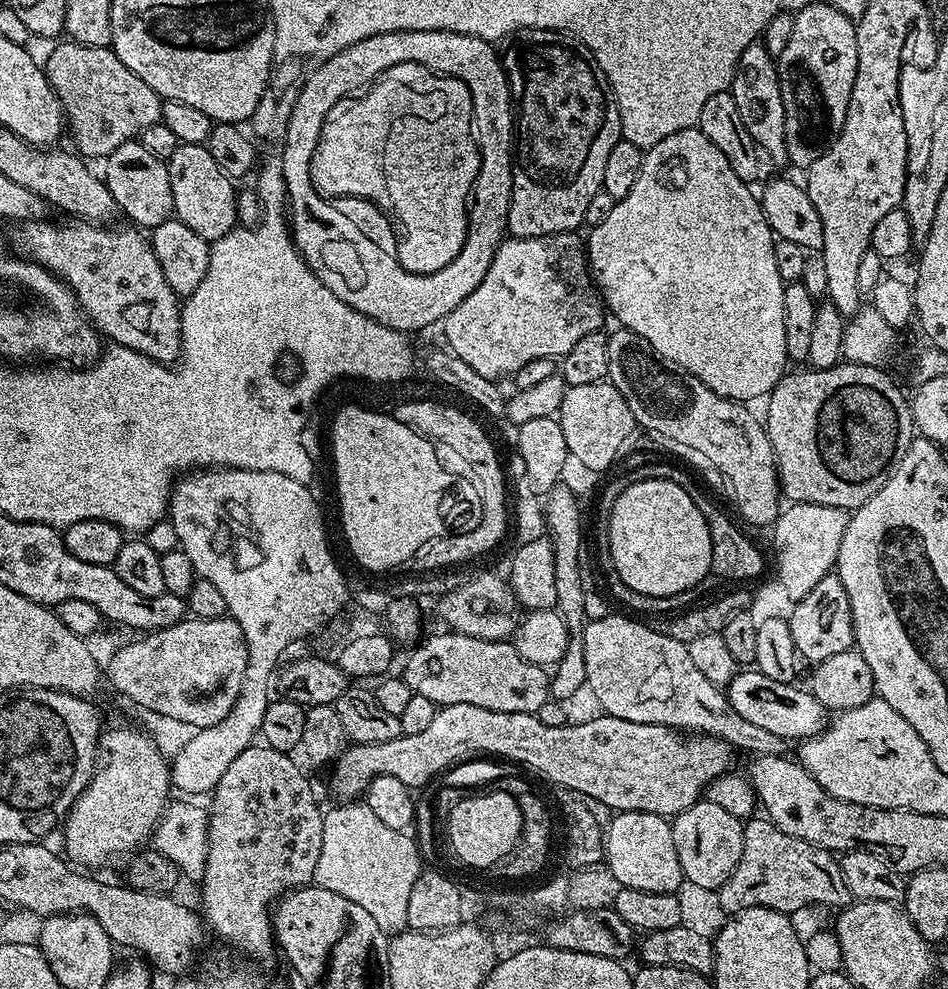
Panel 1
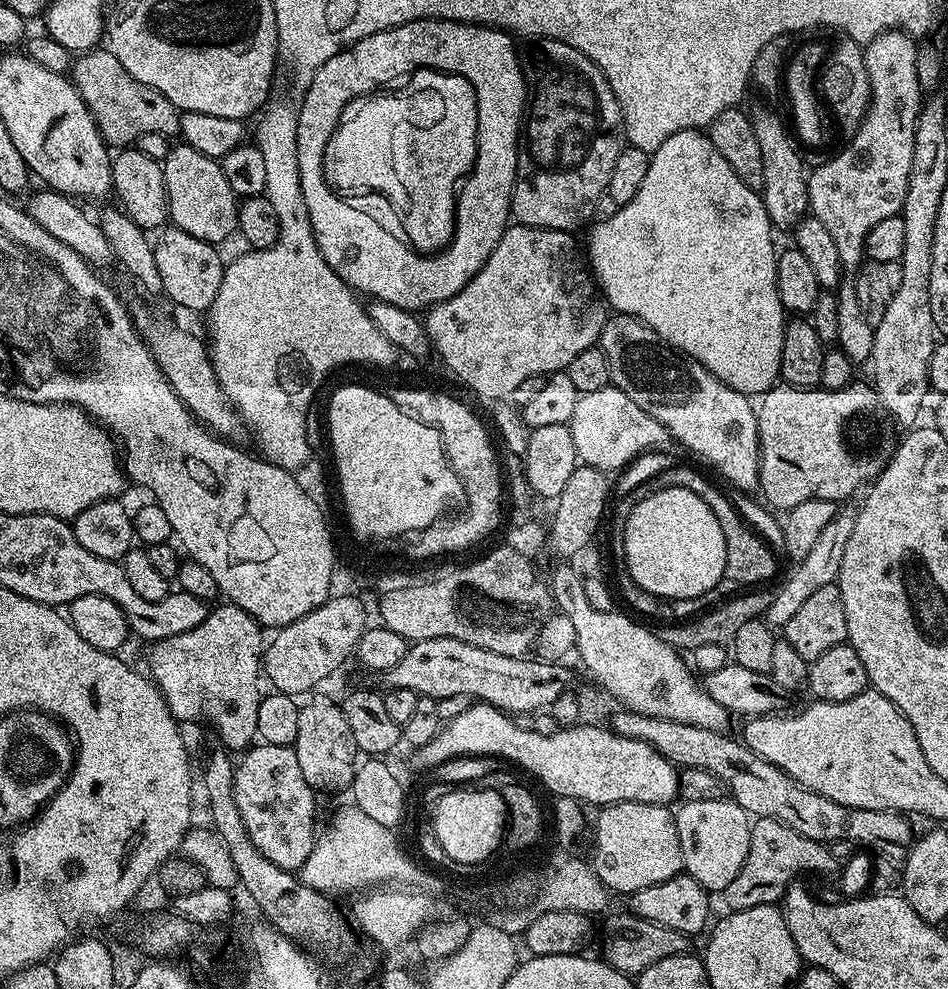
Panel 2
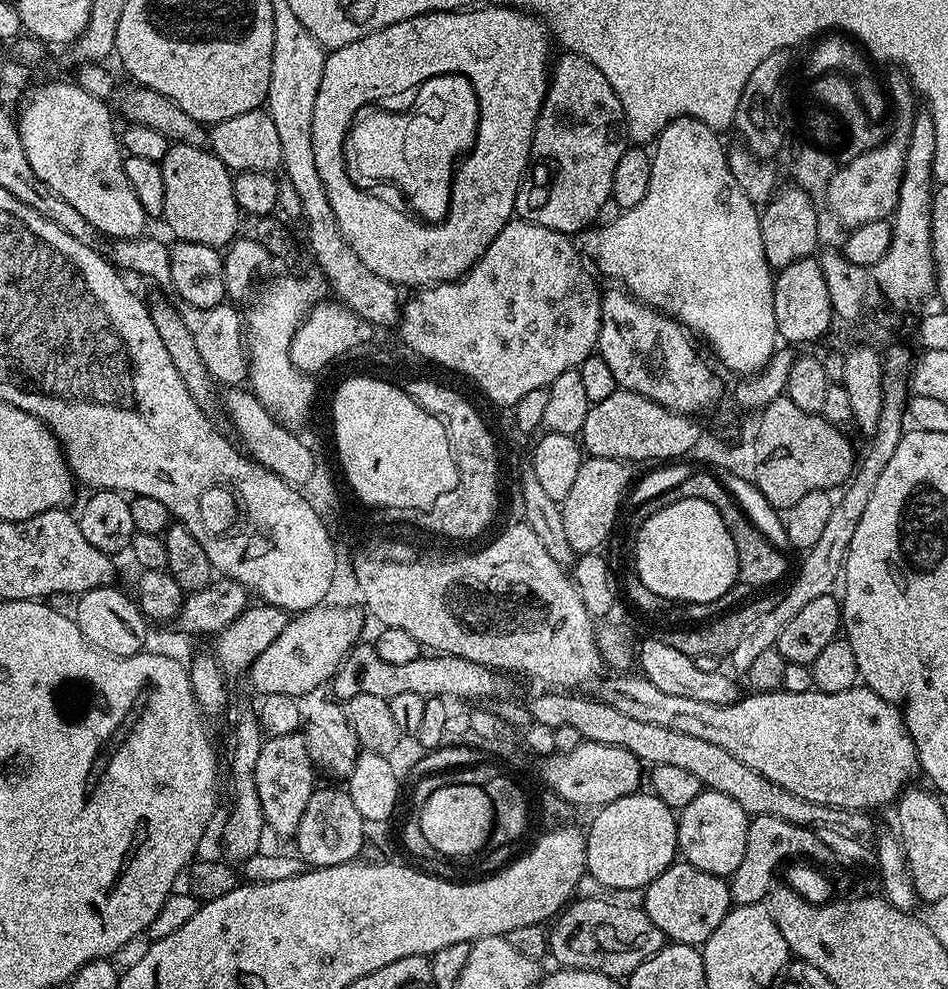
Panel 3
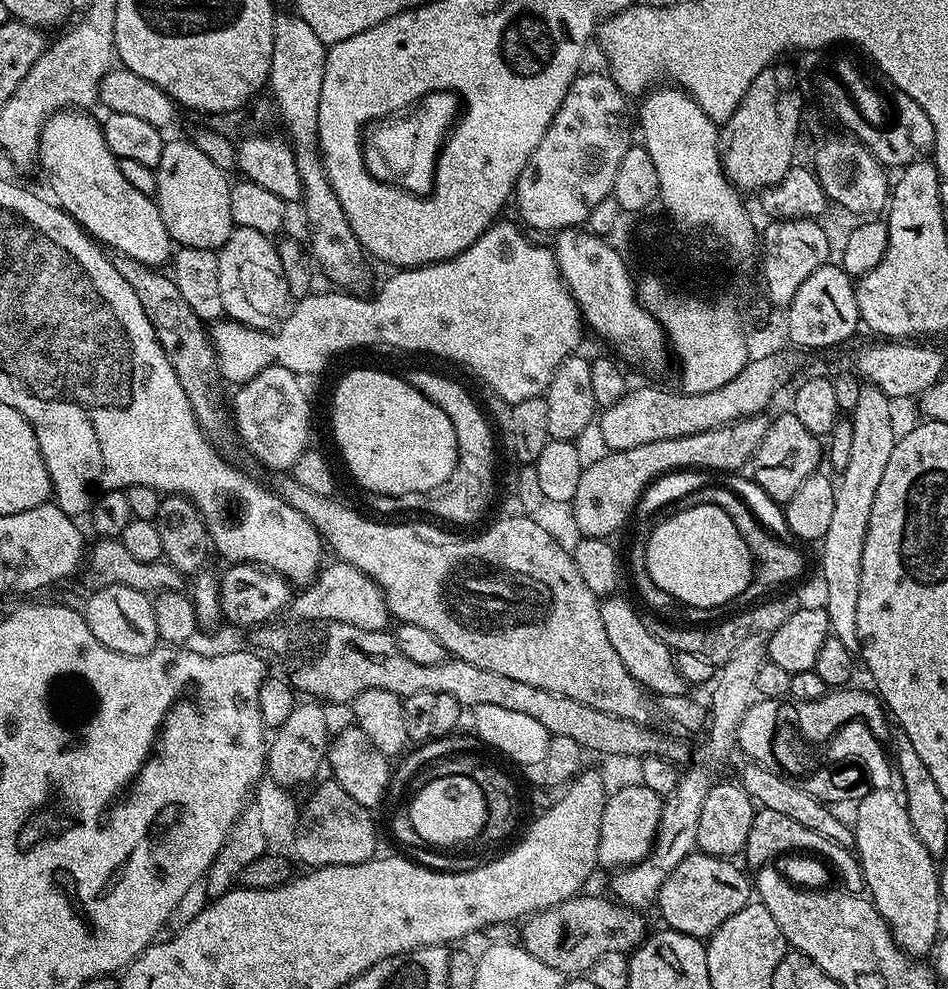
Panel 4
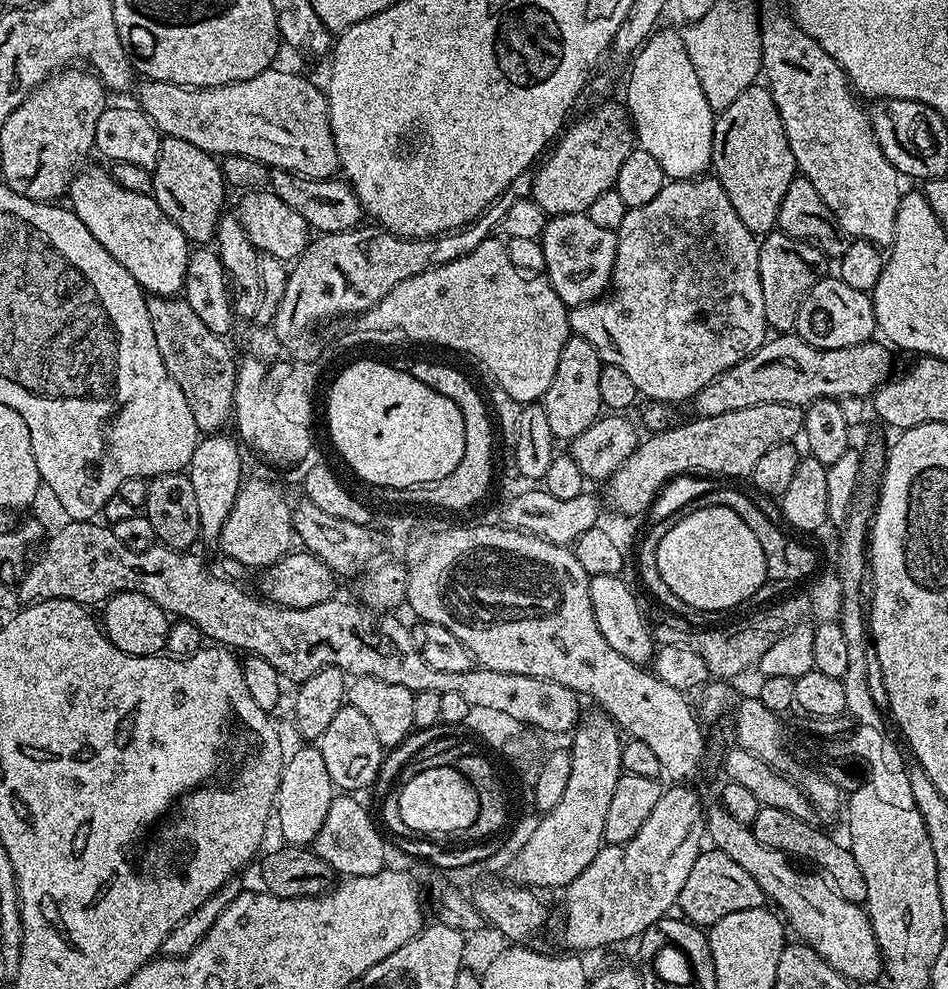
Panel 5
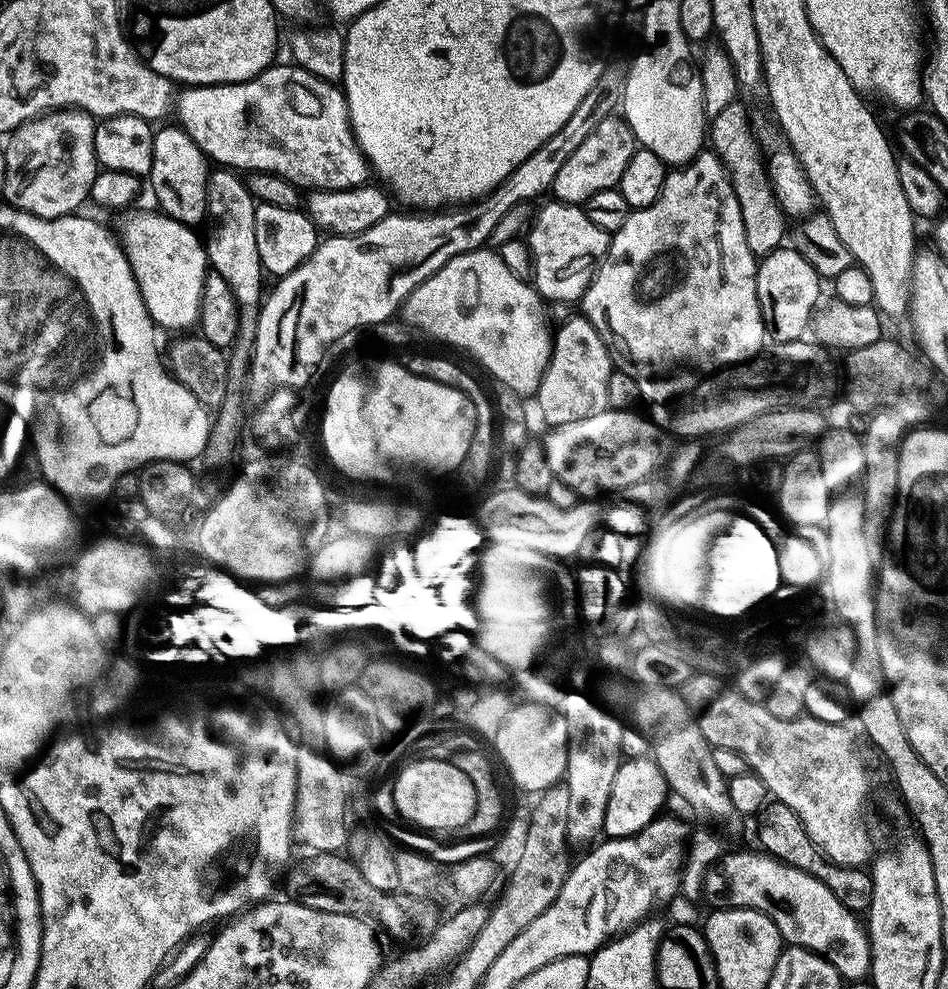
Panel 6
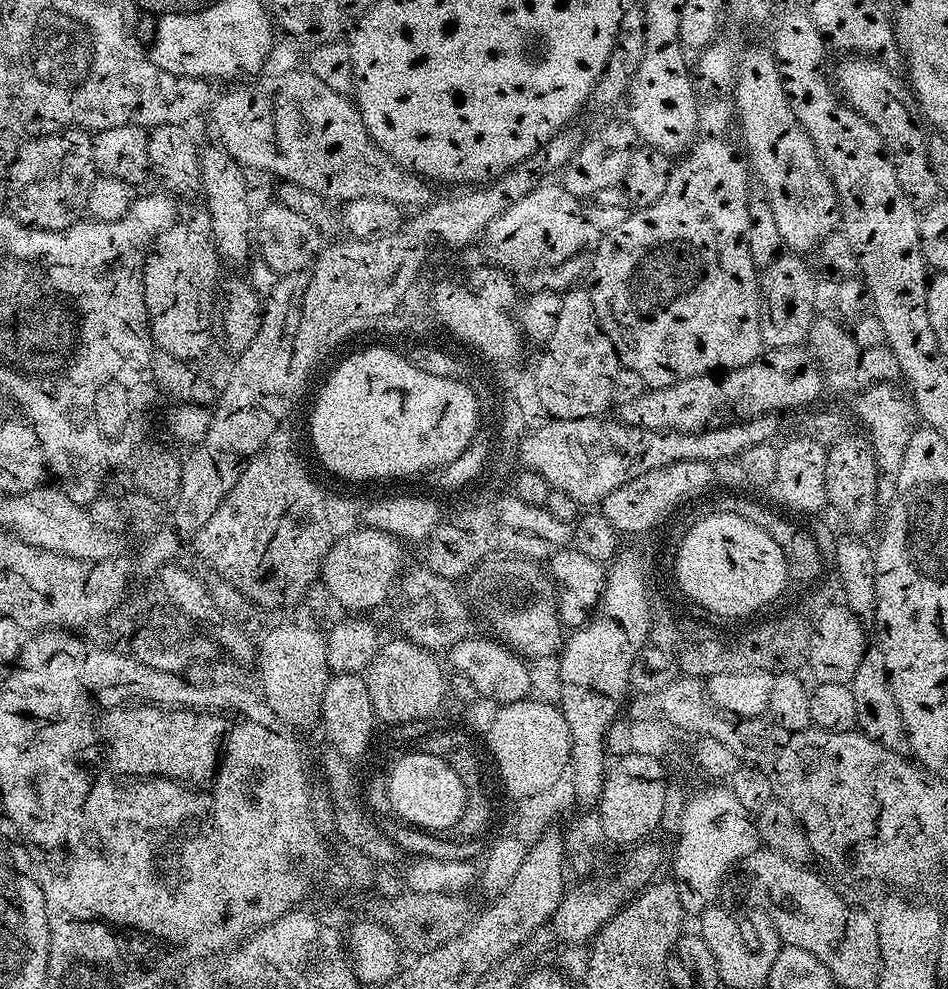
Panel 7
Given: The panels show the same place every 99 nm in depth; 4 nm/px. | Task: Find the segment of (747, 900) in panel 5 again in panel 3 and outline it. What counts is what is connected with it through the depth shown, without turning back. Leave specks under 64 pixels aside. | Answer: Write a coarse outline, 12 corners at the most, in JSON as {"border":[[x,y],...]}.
{"border":[[677,862],[643,889],[673,944],[703,946],[734,907],[725,877]]}

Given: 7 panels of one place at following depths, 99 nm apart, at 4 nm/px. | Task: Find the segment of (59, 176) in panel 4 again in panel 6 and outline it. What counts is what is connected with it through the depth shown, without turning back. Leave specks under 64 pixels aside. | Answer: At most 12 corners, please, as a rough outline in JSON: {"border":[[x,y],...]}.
{"border":[[159,210],[118,239],[157,329],[200,318],[205,241]]}

